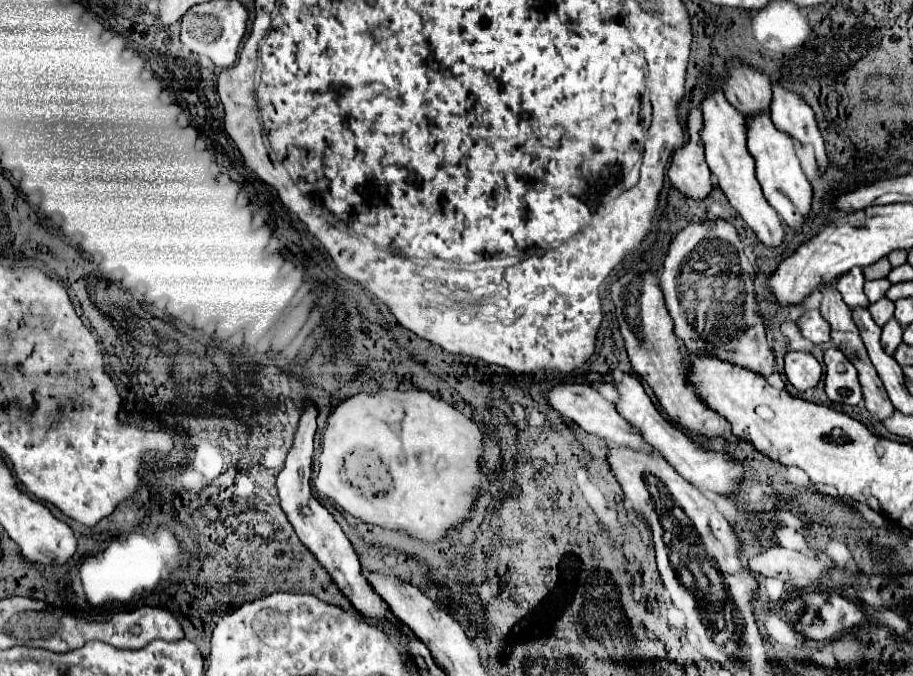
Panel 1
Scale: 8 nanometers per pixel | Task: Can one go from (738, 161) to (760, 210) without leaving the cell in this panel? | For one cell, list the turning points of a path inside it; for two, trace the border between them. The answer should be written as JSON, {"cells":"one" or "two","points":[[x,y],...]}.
{"cells":"one","points":[[739,183]]}

